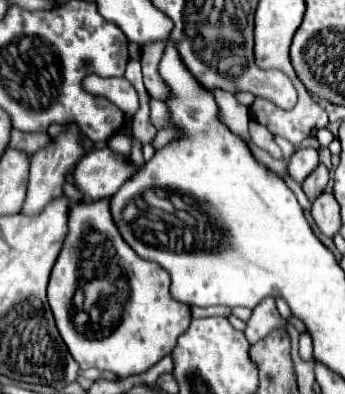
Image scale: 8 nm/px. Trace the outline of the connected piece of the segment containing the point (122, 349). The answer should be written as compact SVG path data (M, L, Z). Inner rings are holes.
M110 198L104 200L92 200L92 202L72 202L68 210L68 234L64 238L64 246L58 254L58 260L50 274L48 284L48 302L58 326L58 332L68 346L74 360L80 364L80 368L98 368L108 370L118 376L132 376L146 372L152 368L160 358L168 356L172 348L176 346L176 340L180 334L186 332L190 324L190 310L186 304L180 304L172 300L170 296L170 276L164 272L156 262L140 258L130 244L120 236L116 230L116 222L110 214ZM86 228L94 228L106 238L112 240L120 268L128 276L128 300L122 304L120 322L116 320L98 320L92 312L86 312L86 316L78 314L72 308L74 292L78 288L78 264L80 264L80 238L84 236Z

